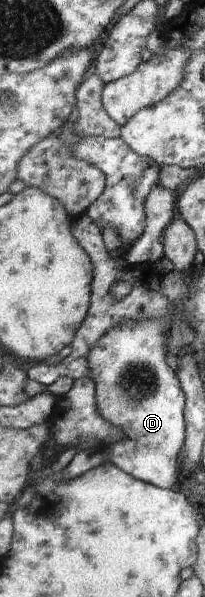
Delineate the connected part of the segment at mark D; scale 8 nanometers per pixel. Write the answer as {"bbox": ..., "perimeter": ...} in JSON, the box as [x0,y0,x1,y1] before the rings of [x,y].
{"bbox":[88,320,185,489],"perimeter":[[[124,320],[124,324],[118,324],[114,328],[110,328],[102,338],[98,338],[98,342],[94,344],[94,348],[90,350],[88,354],[88,368],[90,368],[90,379],[94,381],[95,395],[96,395],[96,408],[98,408],[98,416],[102,416],[104,420],[108,420],[112,426],[120,428],[122,430],[122,439],[114,444],[108,444],[105,446],[105,450],[108,451],[108,463],[114,464],[130,476],[136,478],[136,480],[141,480],[148,482],[148,484],[153,484],[154,486],[160,487],[161,489],[170,489],[176,481],[178,480],[178,474],[180,472],[180,453],[181,448],[185,440],[185,418],[184,418],[184,404],[185,396],[184,391],[180,388],[180,382],[178,382],[178,377],[174,370],[168,366],[166,363],[167,345],[166,345],[166,334],[169,333],[169,327],[166,324],[162,324],[160,320]]]}

